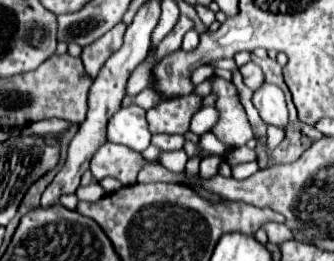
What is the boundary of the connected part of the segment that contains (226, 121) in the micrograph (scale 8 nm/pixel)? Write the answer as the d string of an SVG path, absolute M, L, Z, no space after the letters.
M214 77L212 91L218 95L218 111L220 121L212 129L212 133L230 147L242 147L248 139L252 139L252 129L246 117L246 111L238 99L238 91L232 81Z

